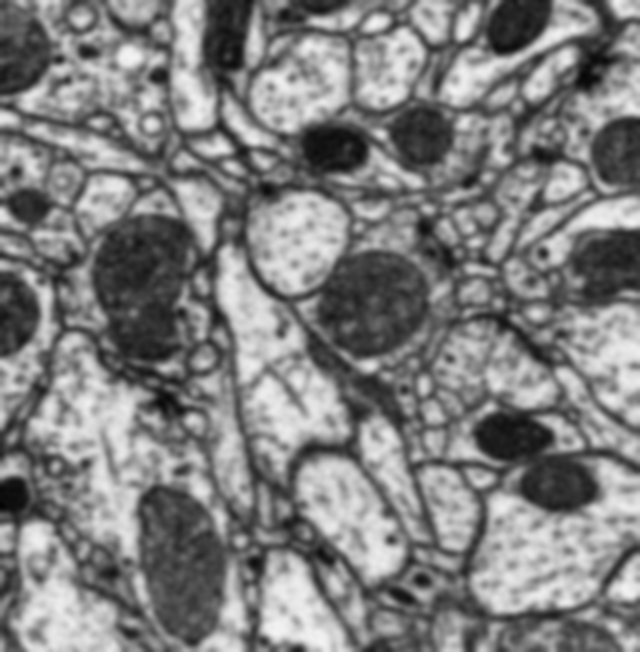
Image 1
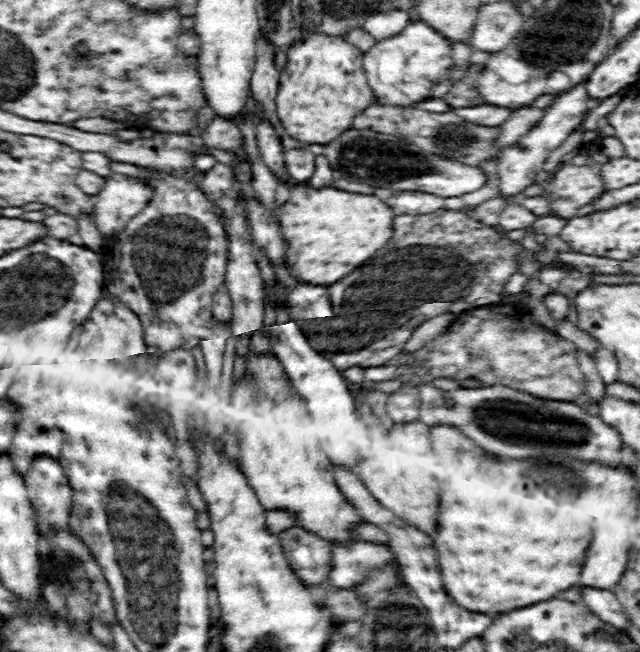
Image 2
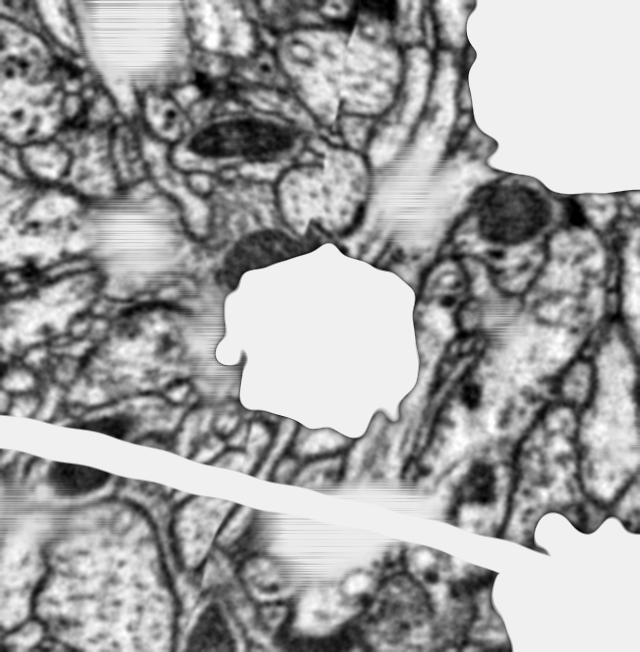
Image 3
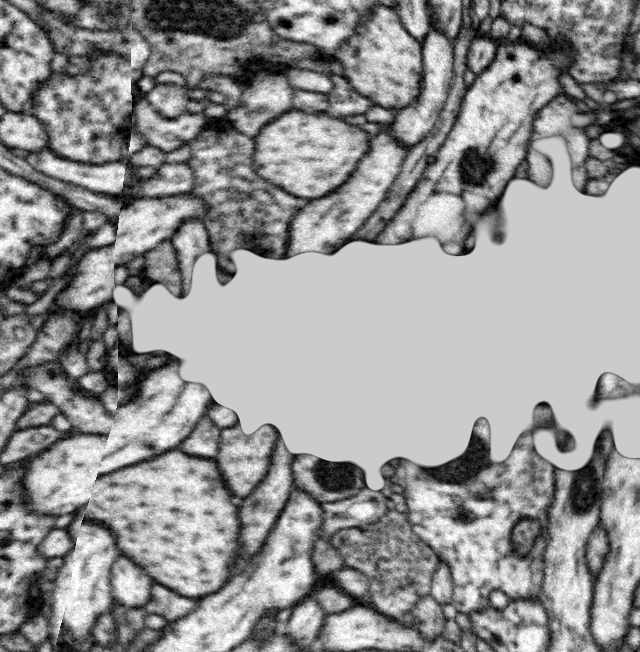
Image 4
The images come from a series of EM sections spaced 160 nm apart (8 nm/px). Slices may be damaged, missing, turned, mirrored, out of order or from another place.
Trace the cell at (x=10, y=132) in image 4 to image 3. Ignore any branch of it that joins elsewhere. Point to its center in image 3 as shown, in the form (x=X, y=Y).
(x=47, y=161)

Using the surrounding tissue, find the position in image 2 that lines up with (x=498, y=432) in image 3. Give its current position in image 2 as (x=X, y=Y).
(x=107, y=467)

